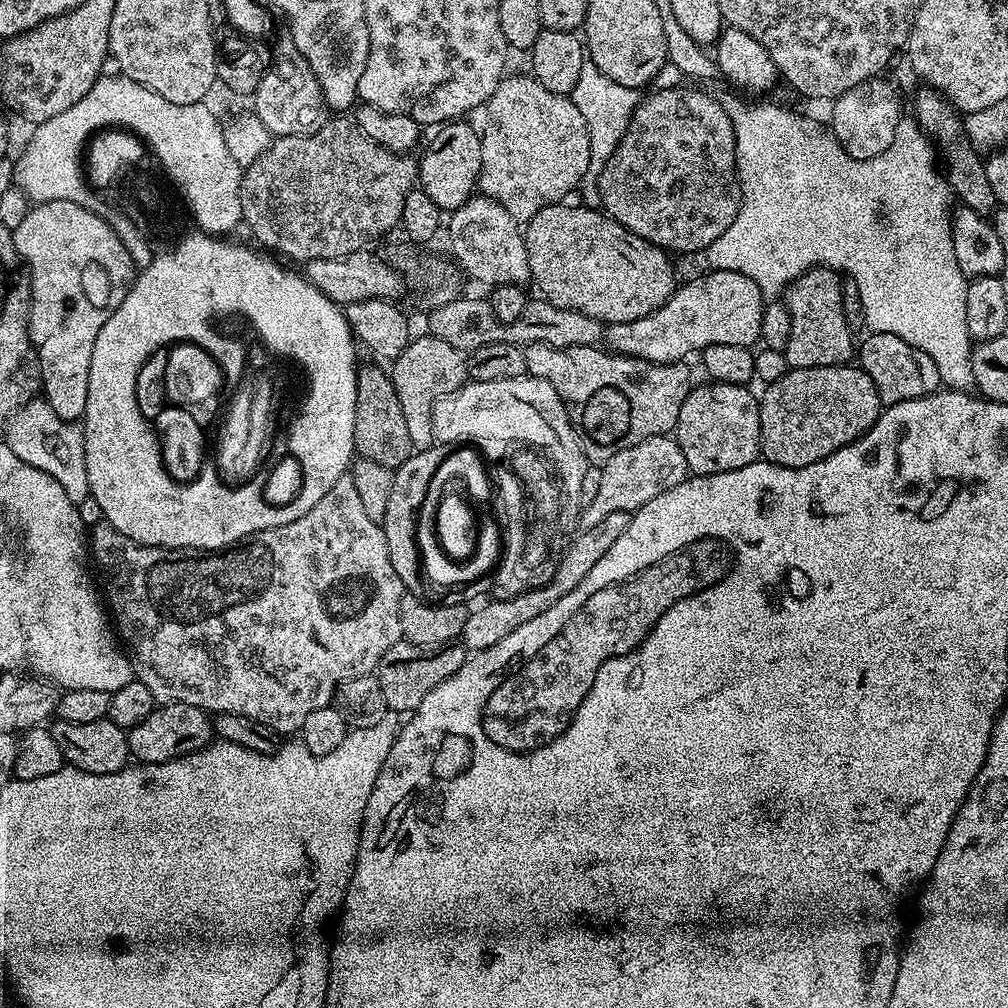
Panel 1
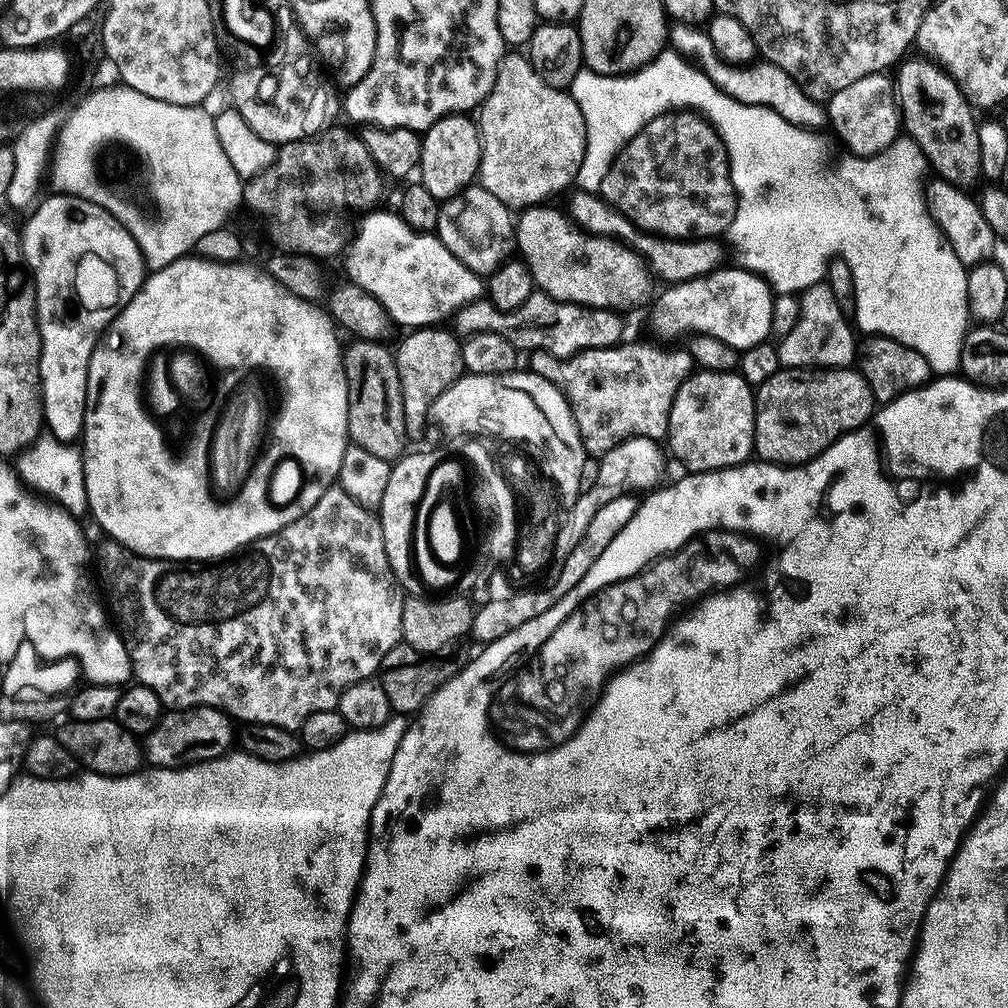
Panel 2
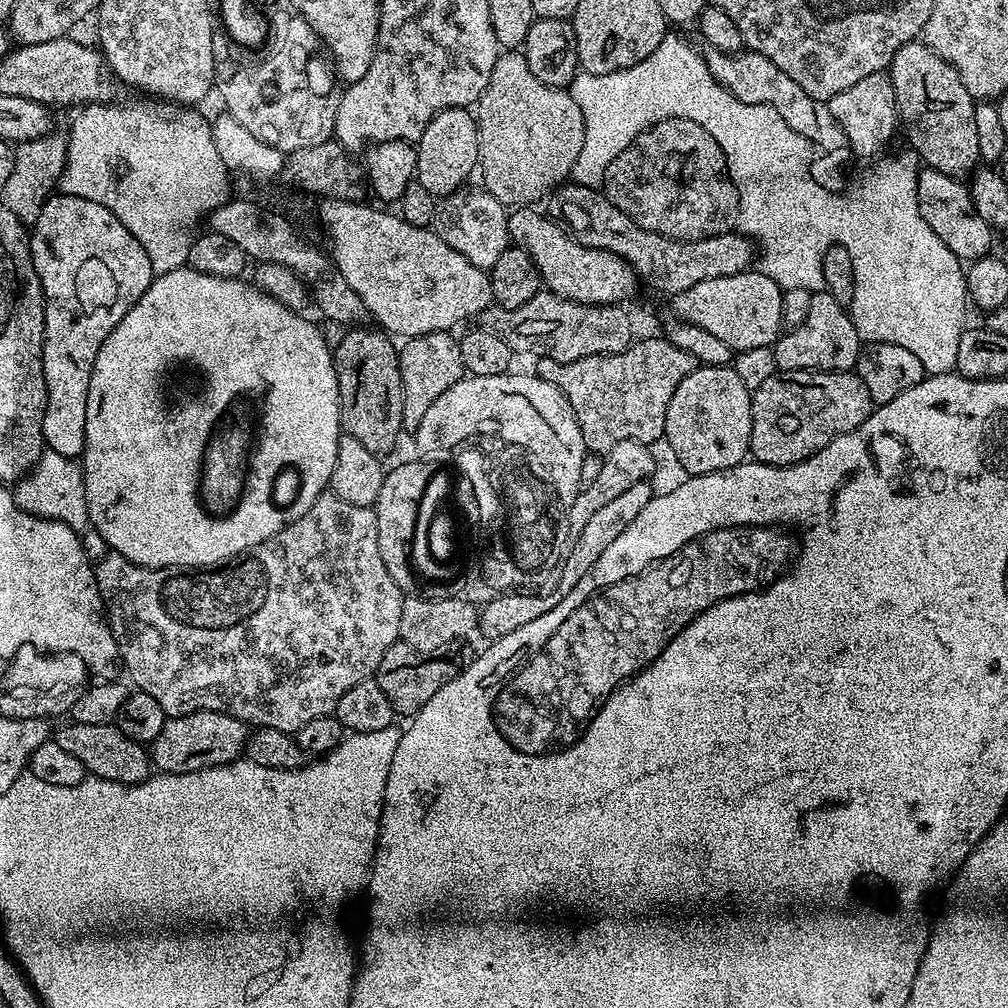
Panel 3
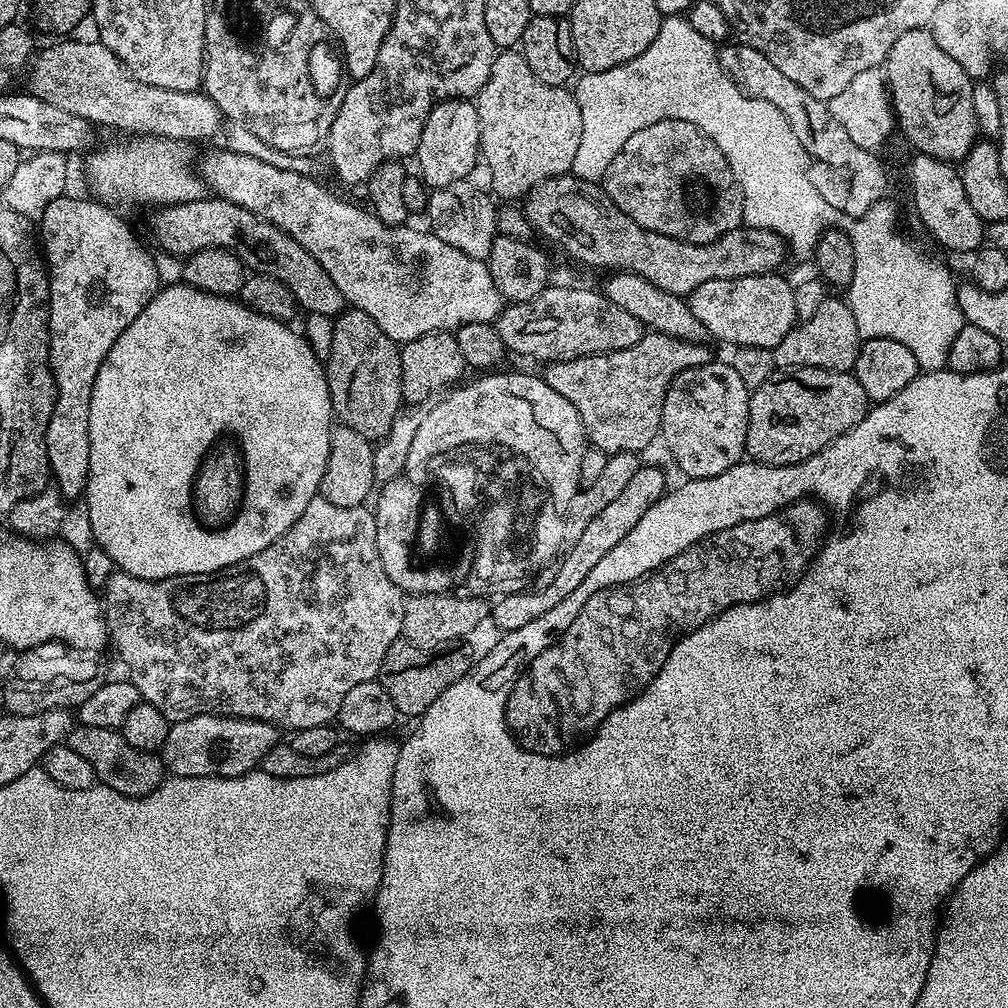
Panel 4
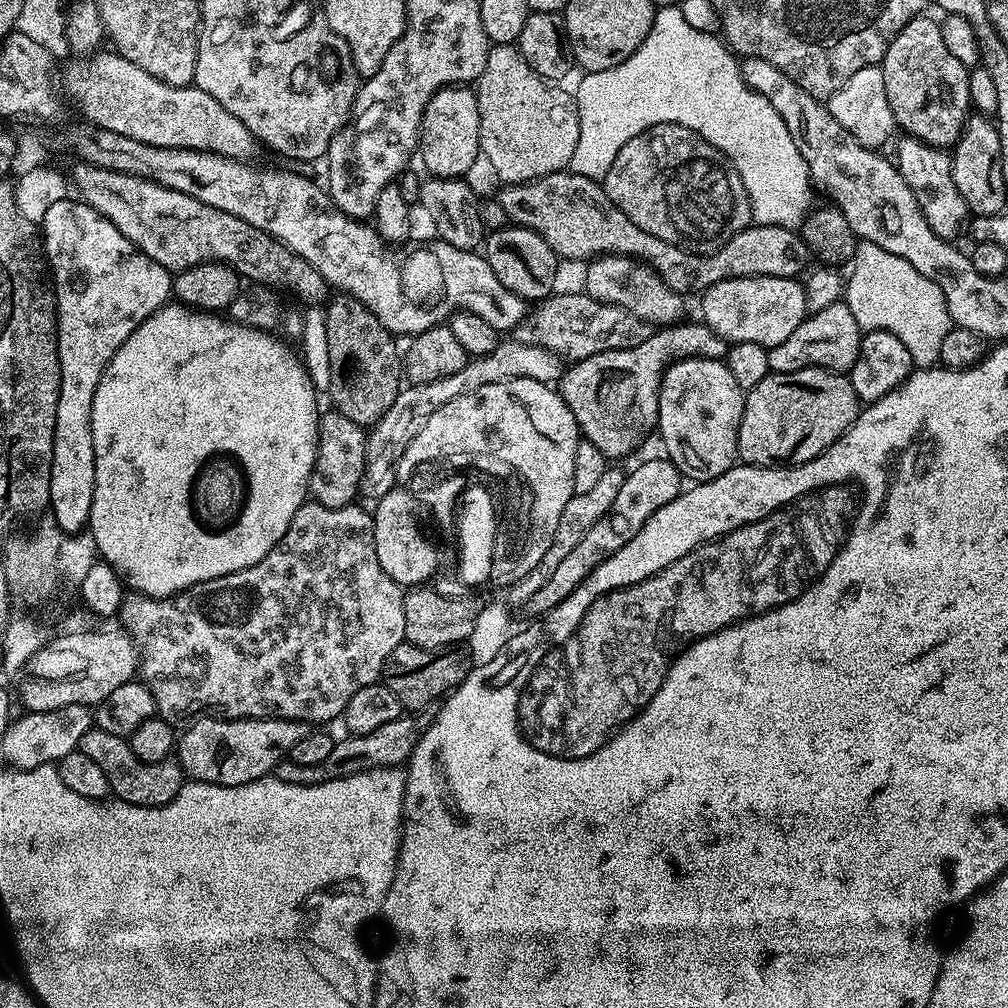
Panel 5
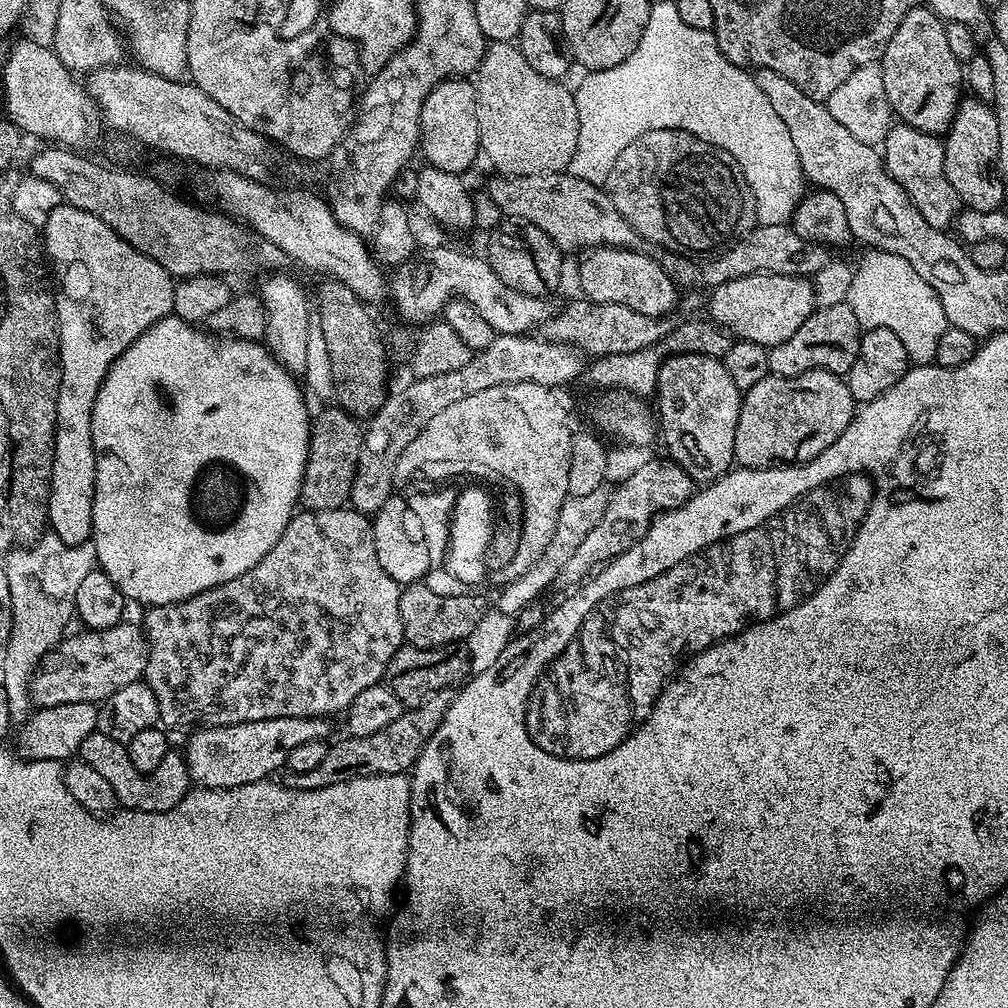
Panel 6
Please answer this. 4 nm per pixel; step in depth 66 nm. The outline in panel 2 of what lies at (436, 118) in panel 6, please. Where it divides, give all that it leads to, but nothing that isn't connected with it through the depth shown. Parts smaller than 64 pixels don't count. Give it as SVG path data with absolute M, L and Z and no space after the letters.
M468 114L443 116L423 133L420 142L419 183L434 194L438 201L446 201L469 187L480 170L480 130L477 121Z

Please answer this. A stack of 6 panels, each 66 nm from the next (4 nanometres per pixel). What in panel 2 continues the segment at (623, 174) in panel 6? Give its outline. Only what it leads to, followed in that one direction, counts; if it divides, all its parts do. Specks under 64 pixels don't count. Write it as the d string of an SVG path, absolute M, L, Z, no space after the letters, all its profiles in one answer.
M673 110L652 119L645 128L612 160L606 178L602 178L599 195L616 208L642 232L663 236L666 240L711 240L725 235L734 222L736 187L728 165L728 151L716 133L716 125L699 112Z

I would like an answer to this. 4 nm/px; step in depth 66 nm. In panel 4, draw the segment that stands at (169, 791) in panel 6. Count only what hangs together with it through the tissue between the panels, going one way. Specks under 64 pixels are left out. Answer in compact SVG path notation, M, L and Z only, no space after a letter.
M77 723L66 743L70 750L94 766L96 779L103 787L118 790L118 794L123 796L148 796L166 779L163 759L150 752L134 750L134 746L130 746L130 742L126 742L126 738L117 729Z

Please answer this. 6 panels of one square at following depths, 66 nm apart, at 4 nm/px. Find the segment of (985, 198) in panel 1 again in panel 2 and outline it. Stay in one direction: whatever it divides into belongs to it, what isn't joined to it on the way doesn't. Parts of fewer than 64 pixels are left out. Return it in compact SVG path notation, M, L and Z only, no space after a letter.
M927 58L905 59L894 76L894 91L900 106L902 128L928 159L928 167L939 179L965 190L981 183L977 113L962 90L943 68Z

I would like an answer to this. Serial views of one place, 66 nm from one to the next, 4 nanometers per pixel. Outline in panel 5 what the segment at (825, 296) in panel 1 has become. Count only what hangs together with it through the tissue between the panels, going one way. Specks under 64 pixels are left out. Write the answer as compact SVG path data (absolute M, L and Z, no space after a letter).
M847 303L826 306L826 310L805 315L804 320L778 346L768 349L770 366L773 372L793 372L803 368L827 368L829 372L847 373L854 366L860 349L862 329L854 322L854 314Z

